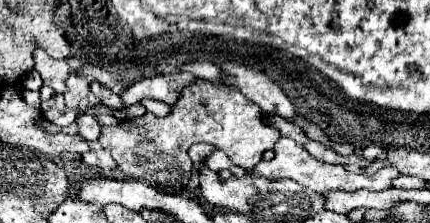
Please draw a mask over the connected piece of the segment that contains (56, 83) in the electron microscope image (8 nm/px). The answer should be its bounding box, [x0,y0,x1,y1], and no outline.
[34,49,70,94]

